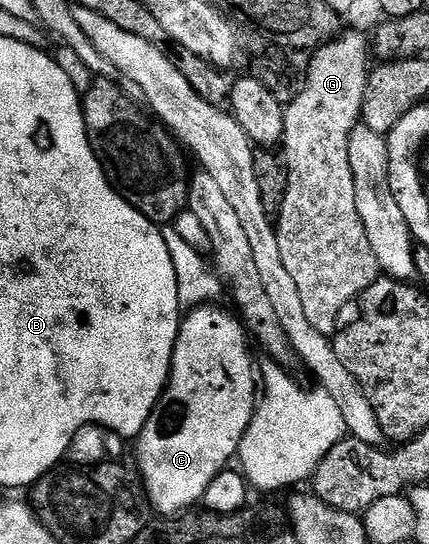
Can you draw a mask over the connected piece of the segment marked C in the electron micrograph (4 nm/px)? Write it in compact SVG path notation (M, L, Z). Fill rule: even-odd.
M219 304L198 306L180 321L171 361L171 377L167 379L167 386L137 439L137 469L143 479L143 488L147 491L147 500L156 515L182 514L202 503L205 488L209 488L213 476L228 469L238 455L241 440L255 414L257 362L255 366L251 359L253 342L246 325L230 309L222 310L221 307Z

